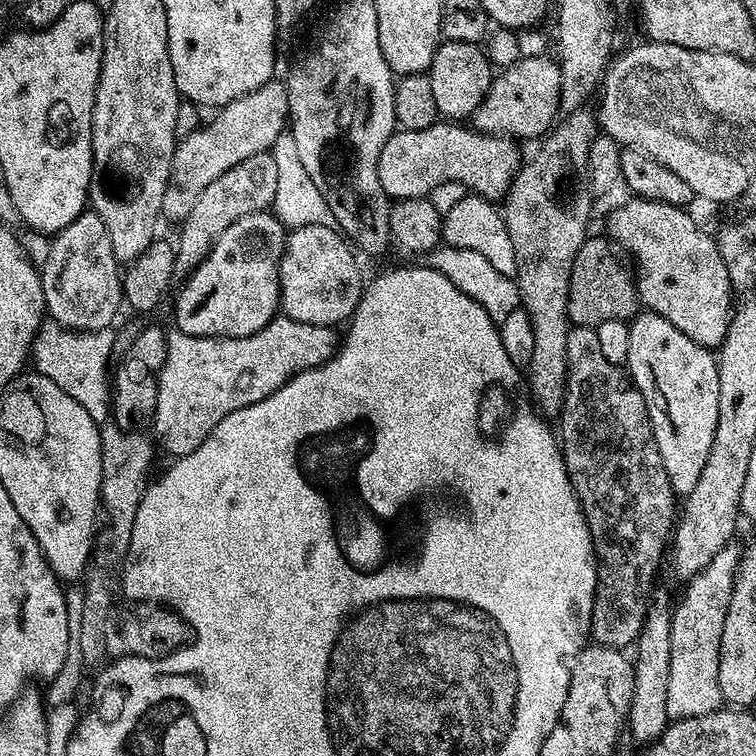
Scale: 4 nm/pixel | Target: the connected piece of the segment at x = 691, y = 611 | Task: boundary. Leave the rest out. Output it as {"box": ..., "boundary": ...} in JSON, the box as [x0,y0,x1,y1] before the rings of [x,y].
{"box":[666,542,741,721],"boundary":[[[730,542],[710,558],[700,573],[687,581],[680,605],[675,605],[670,630],[670,690],[666,690],[666,714],[669,721],[710,714],[721,707],[718,690],[718,654],[722,642],[722,625],[726,623],[726,606],[734,590],[736,568],[741,549]]]}

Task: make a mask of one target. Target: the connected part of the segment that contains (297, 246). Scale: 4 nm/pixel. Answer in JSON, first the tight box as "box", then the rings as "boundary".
{"box":[280,224,362,328],"boundary":[[[315,224],[291,229],[287,233],[284,253],[280,259],[280,312],[294,322],[310,322],[314,326],[327,328],[340,326],[351,320],[356,313],[362,291],[360,264],[356,261],[355,254],[357,255],[353,245],[335,227]]]}

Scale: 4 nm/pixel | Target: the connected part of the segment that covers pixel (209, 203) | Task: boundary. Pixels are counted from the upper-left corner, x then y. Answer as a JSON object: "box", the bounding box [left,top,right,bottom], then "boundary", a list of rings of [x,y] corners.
{"box":[174,152,278,278],"boundary":[[[259,152],[226,170],[222,178],[210,182],[202,194],[198,194],[198,202],[194,202],[194,210],[179,225],[180,237],[174,240],[176,276],[186,278],[208,257],[214,242],[226,229],[234,226],[238,218],[246,218],[251,212],[263,212],[271,209],[274,202],[274,190],[278,190],[278,165],[268,152]]]}

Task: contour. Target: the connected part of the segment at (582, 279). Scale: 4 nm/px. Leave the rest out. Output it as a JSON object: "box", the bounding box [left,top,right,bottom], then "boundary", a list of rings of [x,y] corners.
{"box":[568,235,641,328],"boundary":[[[589,235],[574,258],[568,291],[568,319],[582,328],[595,328],[611,320],[631,321],[641,311],[633,273],[619,260],[617,249],[603,235]]]}

